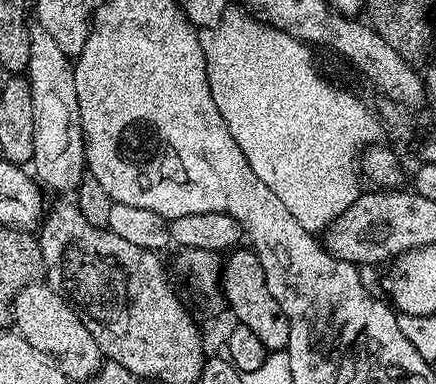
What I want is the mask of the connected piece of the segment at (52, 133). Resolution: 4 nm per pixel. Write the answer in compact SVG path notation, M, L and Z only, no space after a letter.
M37 24L30 26L30 62L27 64L24 74L30 79L32 113L36 116L34 160L32 163L33 177L47 191L49 191L48 189L77 191L78 185L82 183L82 179L88 171L86 169L86 145L82 139L82 125L80 124L80 100L76 100L74 62L71 55L66 54L64 48L60 48L60 44L56 44L55 38L48 32L44 32L44 28Z

